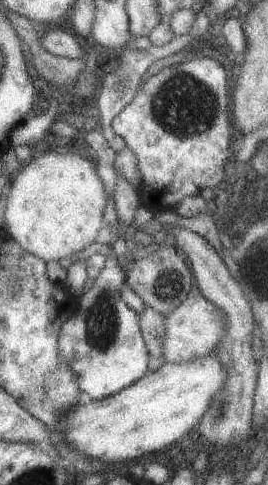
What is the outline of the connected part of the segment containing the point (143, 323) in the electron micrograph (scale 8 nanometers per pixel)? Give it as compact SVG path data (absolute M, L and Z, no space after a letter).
M143 307L141 313L136 313L139 321L139 329L149 353L147 361L147 373L153 373L165 363L161 354L161 341L163 341L163 317L155 313L151 307Z

